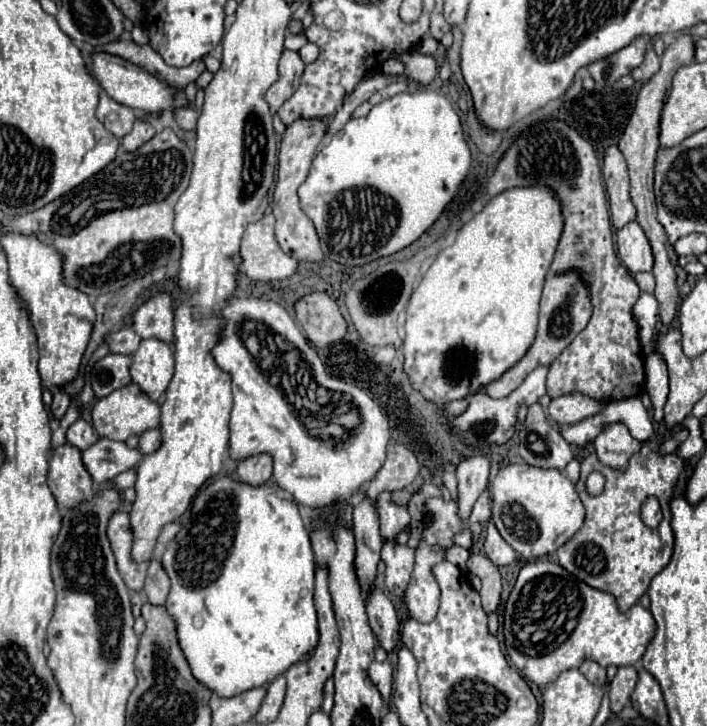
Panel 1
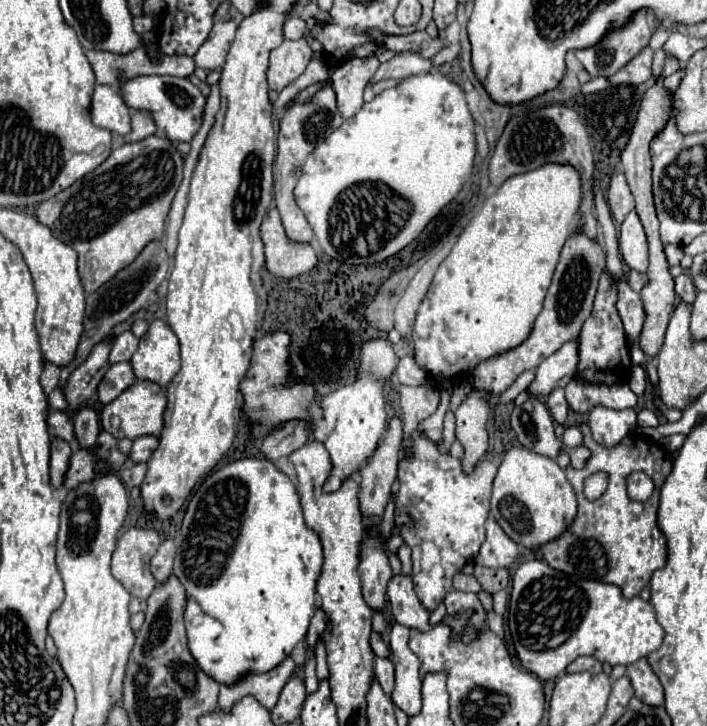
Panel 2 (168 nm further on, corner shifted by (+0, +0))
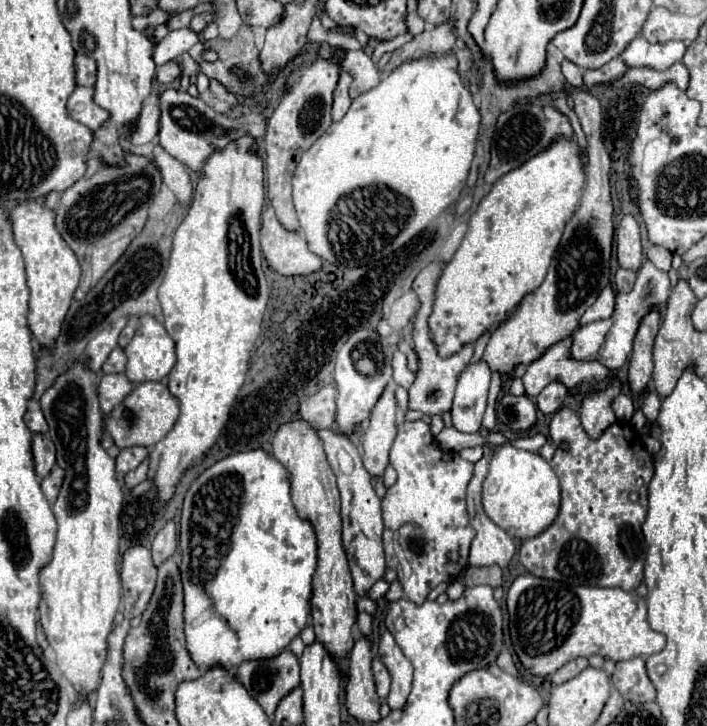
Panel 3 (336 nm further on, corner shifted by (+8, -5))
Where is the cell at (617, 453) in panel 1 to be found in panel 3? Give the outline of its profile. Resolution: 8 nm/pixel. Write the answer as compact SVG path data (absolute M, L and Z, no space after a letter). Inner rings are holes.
M589 390L581 402L581 422L591 438L599 438L617 418L611 408L611 398L603 390Z

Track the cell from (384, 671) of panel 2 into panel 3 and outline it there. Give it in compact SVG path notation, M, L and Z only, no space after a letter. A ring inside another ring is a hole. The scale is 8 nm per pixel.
M373 660L373 674L375 674L375 684L377 684L377 694L381 700L385 700L389 694L391 676L389 676L389 672L381 660Z

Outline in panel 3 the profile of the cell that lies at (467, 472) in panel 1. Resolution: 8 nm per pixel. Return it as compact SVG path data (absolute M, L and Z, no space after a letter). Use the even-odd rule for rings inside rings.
M485 360L469 364L457 382L457 392L453 400L451 420L461 432L479 432L481 418L487 408L491 370Z

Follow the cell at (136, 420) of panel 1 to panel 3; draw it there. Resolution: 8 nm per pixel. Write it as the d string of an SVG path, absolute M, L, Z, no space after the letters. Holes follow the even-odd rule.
M141 382L133 388L133 392L109 414L107 418L107 430L111 432L115 444L119 448L131 448L131 446L155 446L165 434L173 428L179 414L179 402L169 394L167 384L163 382Z

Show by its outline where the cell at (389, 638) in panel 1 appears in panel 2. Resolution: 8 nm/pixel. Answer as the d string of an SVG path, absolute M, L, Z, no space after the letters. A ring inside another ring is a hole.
M365 537L361 545L361 563L359 563L363 599L373 611L383 611L387 601L387 583L391 579L391 567L387 561L387 549L379 537Z

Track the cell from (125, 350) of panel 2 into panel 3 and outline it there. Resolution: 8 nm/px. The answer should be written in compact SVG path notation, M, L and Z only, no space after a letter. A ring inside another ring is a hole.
M117 346L109 358L105 360L103 368L101 368L101 374L113 374L113 372L125 372L125 366L127 366L127 356L125 352Z

